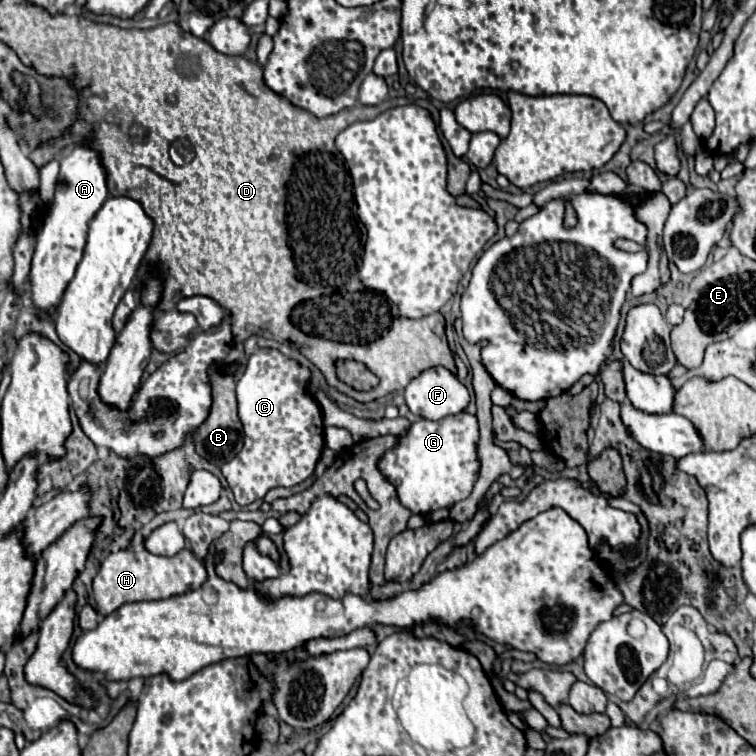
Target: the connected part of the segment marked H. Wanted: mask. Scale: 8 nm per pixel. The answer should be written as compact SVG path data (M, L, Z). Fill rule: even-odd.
M186 548L180 550L176 556L156 556L148 550L120 550L112 552L100 566L96 578L93 580L93 592L96 610L102 616L112 614L122 604L140 602L140 600L164 600L170 596L186 594L192 588L198 588L206 582L206 568L204 564Z

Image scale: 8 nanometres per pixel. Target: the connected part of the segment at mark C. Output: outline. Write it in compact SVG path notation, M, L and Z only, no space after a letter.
M260 348L248 358L246 372L236 386L244 446L220 468L240 506L264 498L270 488L290 488L312 476L324 450L324 428L318 402L302 386L308 376L308 368L302 368L278 350Z

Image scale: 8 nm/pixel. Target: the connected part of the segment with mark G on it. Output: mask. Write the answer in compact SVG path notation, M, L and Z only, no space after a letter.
M460 412L438 422L420 418L410 424L406 434L398 436L396 446L388 448L378 460L378 470L396 488L398 500L412 514L428 514L438 508L450 508L464 500L478 478L478 420L474 414Z

